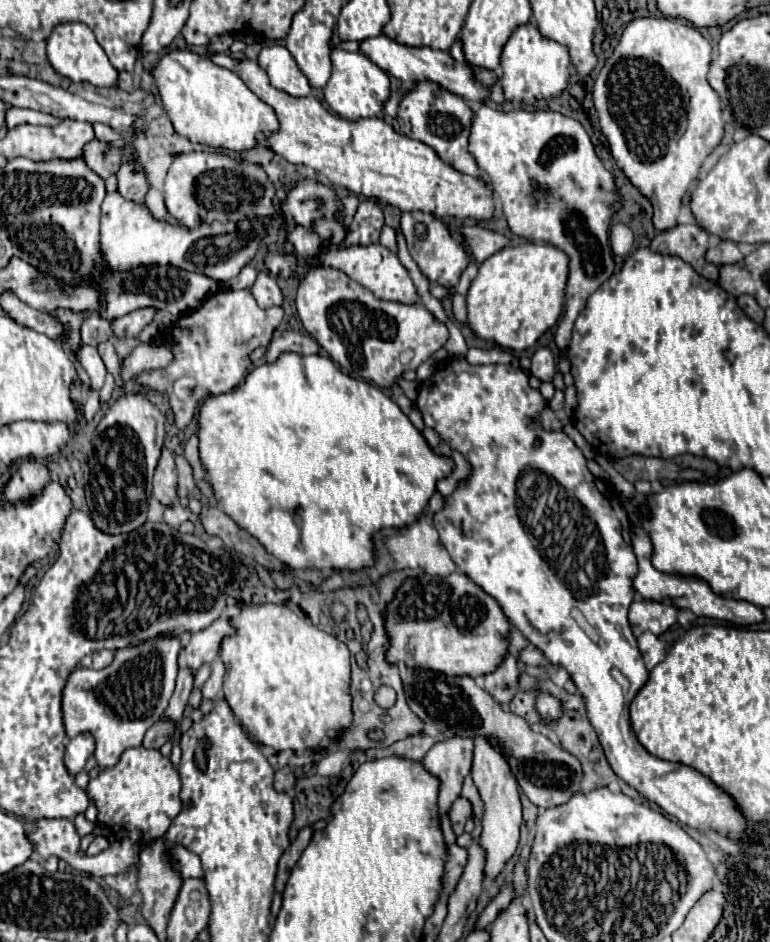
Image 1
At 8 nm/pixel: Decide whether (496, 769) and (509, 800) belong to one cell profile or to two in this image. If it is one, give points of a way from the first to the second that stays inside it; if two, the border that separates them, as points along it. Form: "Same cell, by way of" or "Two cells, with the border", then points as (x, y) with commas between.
Same cell, by way of (501, 797)

